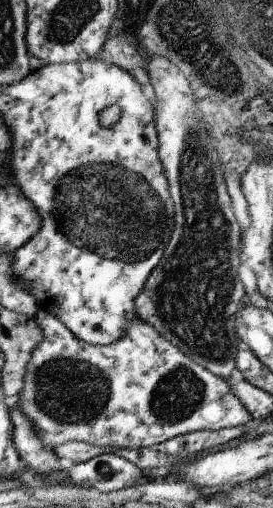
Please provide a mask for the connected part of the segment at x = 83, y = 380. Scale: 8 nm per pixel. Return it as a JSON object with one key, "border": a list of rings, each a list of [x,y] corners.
{"border":[[[43,309],[34,319],[44,337],[26,366],[16,406],[31,421],[33,432],[46,447],[55,449],[68,442],[81,441],[98,447],[109,446],[115,451],[145,448],[195,431],[243,426],[252,418],[240,397],[232,395],[227,380],[197,365],[139,318],[131,319],[129,327],[125,327],[125,335],[107,346],[93,346],[74,337],[65,324]]]}

